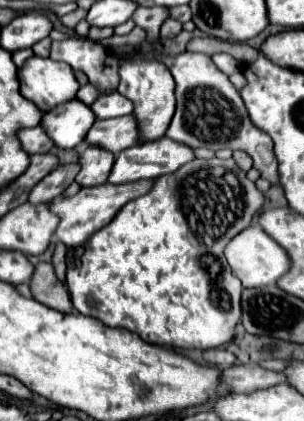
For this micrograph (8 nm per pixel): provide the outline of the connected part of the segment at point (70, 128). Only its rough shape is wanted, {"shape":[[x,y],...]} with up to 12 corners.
{"shape":[[74,98],[40,126],[58,148],[82,144],[96,116]]}

